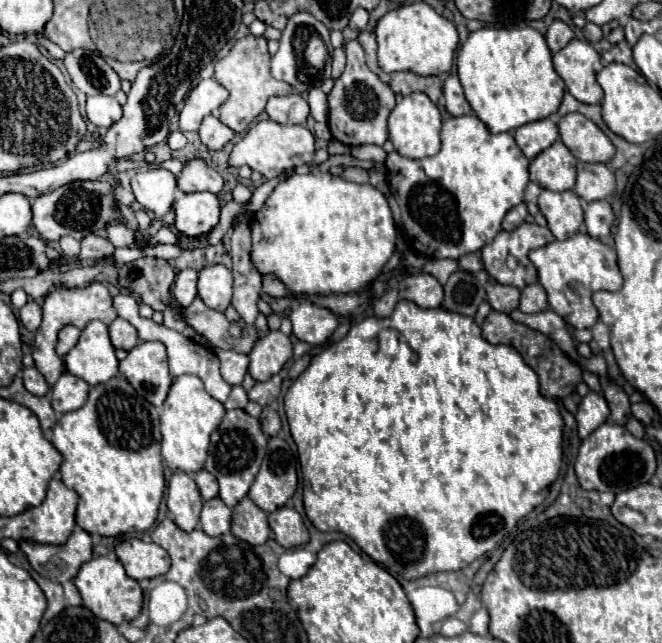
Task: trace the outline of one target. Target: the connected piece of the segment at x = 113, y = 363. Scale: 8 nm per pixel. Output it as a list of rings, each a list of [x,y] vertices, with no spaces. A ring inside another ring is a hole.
[[[90,321],[78,343],[64,355],[68,373],[84,379],[88,385],[98,385],[118,373],[116,351],[108,337],[108,327],[102,321]]]

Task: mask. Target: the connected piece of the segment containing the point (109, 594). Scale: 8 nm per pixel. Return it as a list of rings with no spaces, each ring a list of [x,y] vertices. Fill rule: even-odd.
[[[115,552],[110,555],[92,557],[90,561],[86,561],[78,575],[74,577],[74,585],[78,587],[80,595],[82,595],[82,605],[86,609],[90,609],[96,617],[112,623],[112,625],[120,625],[124,621],[132,621],[140,615],[142,609],[142,589],[138,585],[138,581],[130,579],[124,573],[122,563],[118,561]]]

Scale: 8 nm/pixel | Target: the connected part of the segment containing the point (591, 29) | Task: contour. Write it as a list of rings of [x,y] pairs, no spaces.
[[[586,23],[584,25],[584,29],[582,29],[582,33],[584,33],[584,37],[590,41],[590,43],[596,43],[596,41],[600,41],[604,35],[602,35],[602,29],[598,27],[598,25],[594,25],[594,23]]]

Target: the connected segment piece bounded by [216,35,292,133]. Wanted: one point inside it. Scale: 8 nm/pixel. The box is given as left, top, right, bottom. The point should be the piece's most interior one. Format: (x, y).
(245, 71)

